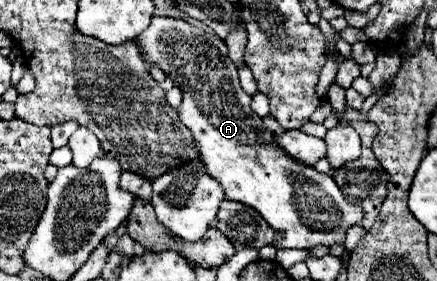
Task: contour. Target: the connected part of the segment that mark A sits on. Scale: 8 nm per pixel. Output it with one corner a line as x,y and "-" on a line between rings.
155,16
149,28
143,34
139,34
137,44
143,48
145,56
155,66
159,66
171,80
175,80
181,86
183,104
179,106
179,118
193,132
193,138
201,152
201,162
205,164
209,174
221,184
225,198
247,204
253,210
257,210
265,218
265,222
275,230
273,246
277,250
307,248
319,244
331,248
333,244
345,242
345,232
363,220
363,208
347,202
343,192
329,174
321,174
311,166
303,166
291,160
291,156
283,156
283,150
275,148
273,134
267,130
259,130
265,126
263,122
255,120
257,116
249,106
251,98
239,86
237,66
231,62
227,46
219,36
203,28
191,26
183,20

